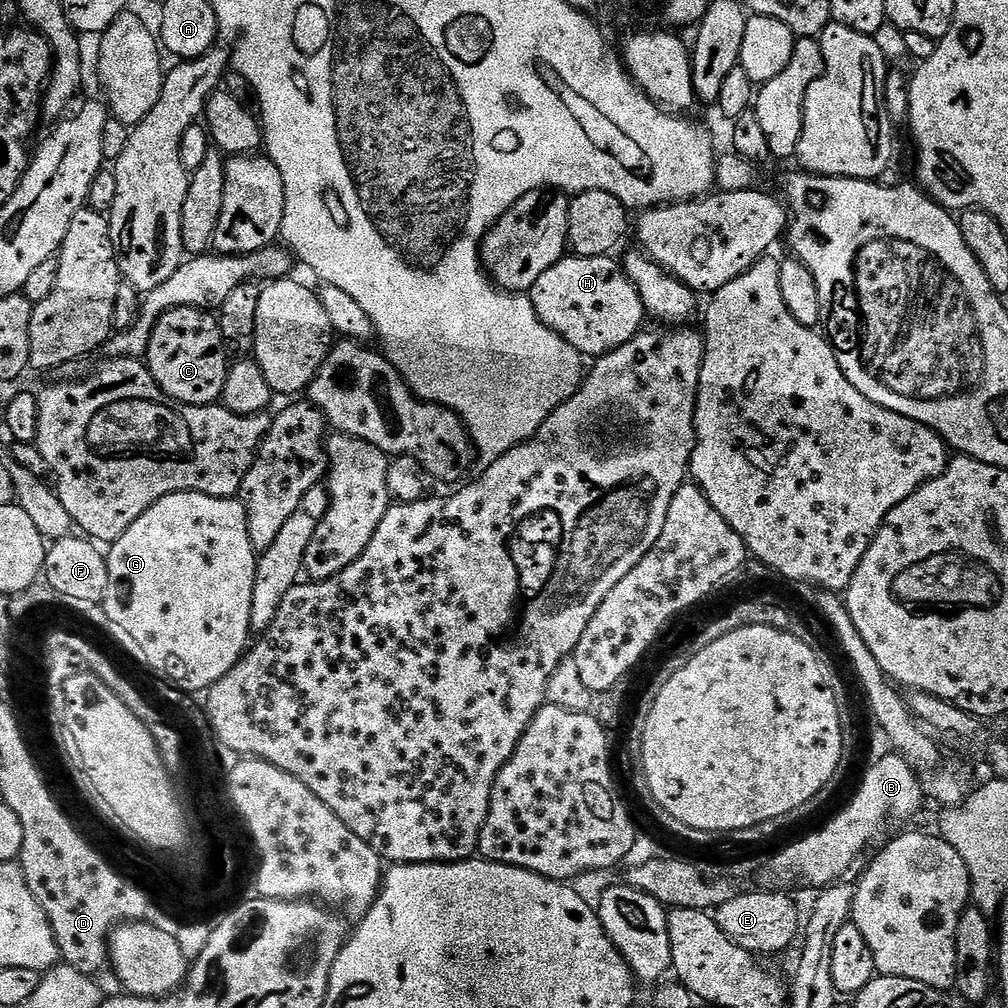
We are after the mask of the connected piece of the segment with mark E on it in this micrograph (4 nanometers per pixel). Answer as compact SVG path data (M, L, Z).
M784 890L763 891L741 891L734 898L730 898L730 902L722 902L722 906L714 910L722 934L726 934L726 938L730 938L734 946L742 946L742 950L761 957L786 951L795 940L797 943L802 932L802 912L800 916L795 902L788 897L791 895Z

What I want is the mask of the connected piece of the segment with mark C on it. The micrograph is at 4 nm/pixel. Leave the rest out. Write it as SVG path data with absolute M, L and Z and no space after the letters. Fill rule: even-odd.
M175 308L162 314L150 334L146 363L157 386L172 400L180 404L217 403L223 397L230 367L219 319L203 308Z

